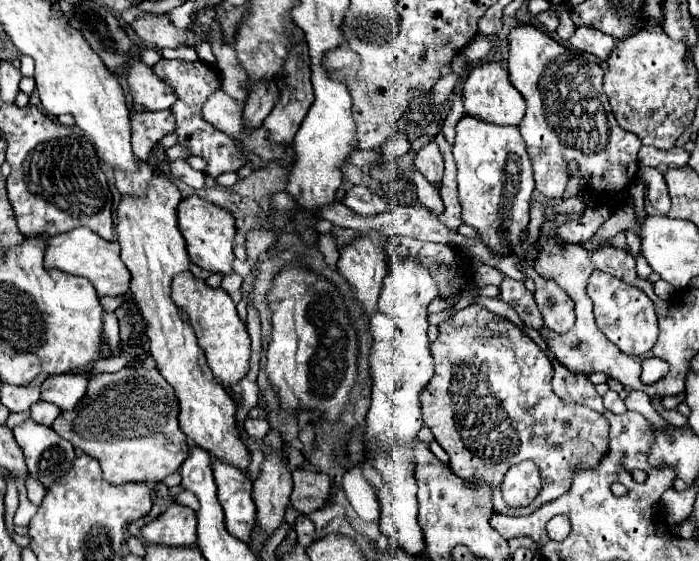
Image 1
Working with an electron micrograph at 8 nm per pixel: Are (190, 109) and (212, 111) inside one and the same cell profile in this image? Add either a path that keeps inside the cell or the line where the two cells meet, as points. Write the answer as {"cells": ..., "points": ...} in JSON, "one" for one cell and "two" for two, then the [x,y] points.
{"cells":"two","points":[[221,87],[211,93],[211,96],[202,106],[201,113],[206,122],[209,122],[214,128],[221,130],[224,134],[234,139]]}

